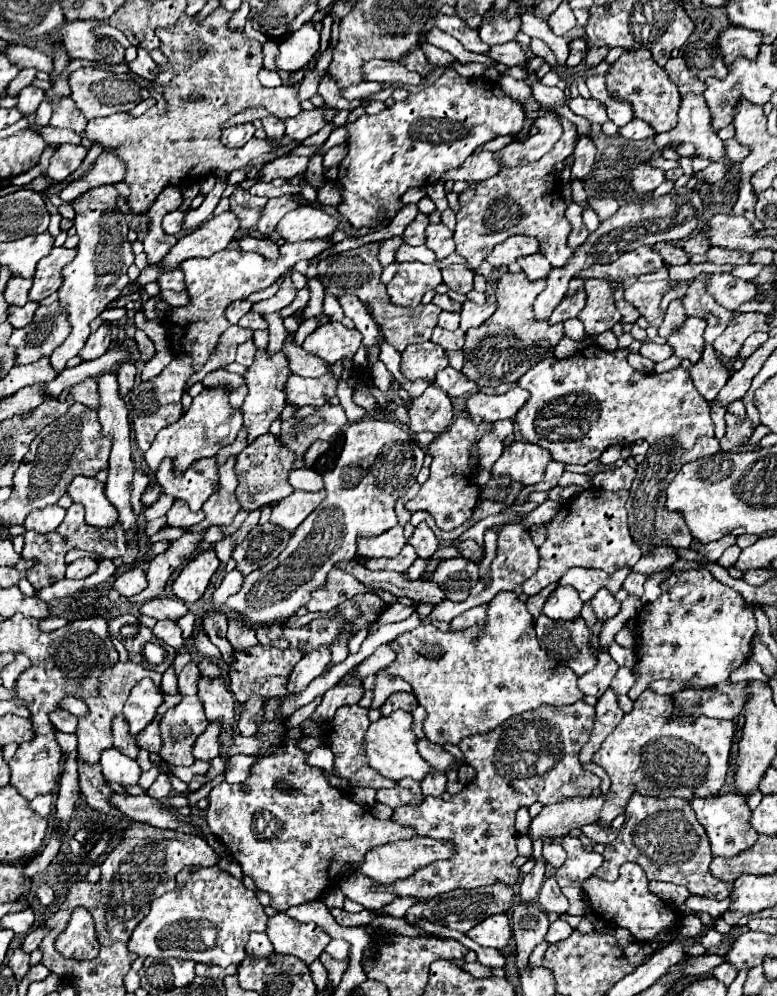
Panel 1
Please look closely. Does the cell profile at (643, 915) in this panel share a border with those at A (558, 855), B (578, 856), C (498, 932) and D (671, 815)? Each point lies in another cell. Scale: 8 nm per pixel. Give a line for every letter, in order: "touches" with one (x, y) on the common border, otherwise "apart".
A: apart
B: touches (585, 879)
C: apart
D: touches (619, 872)

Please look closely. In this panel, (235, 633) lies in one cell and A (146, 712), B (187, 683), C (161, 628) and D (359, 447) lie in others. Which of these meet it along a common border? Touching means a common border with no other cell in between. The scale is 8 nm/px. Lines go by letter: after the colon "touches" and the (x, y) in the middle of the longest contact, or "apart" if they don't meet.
A: apart
B: apart
C: apart
D: touches (245, 620)

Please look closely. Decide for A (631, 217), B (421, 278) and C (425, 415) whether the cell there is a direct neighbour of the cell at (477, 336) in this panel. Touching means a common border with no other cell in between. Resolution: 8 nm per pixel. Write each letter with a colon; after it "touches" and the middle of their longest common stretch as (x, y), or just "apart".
A: touches (535, 302)
B: apart
C: apart

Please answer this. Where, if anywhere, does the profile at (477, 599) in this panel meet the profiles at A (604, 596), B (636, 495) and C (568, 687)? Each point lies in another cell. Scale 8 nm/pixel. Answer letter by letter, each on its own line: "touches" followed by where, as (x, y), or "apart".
A: apart
B: apart
C: touches (501, 591)

